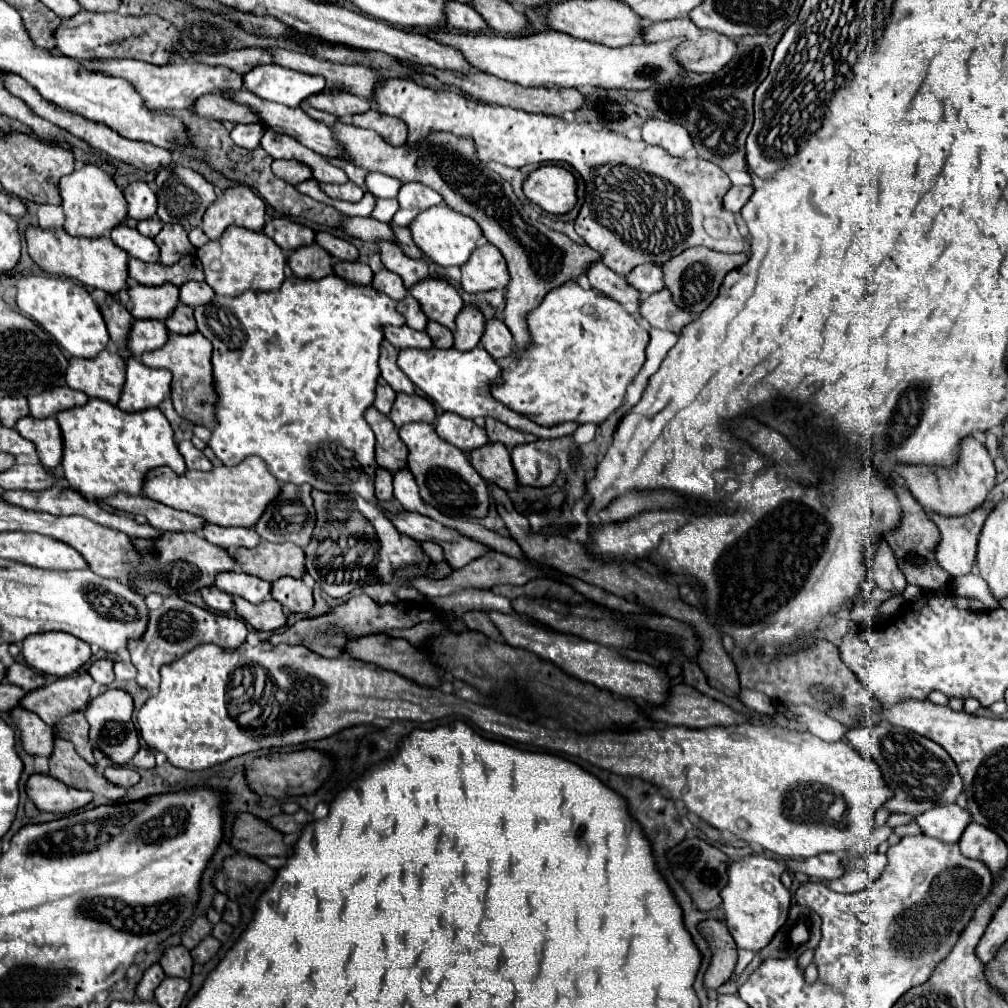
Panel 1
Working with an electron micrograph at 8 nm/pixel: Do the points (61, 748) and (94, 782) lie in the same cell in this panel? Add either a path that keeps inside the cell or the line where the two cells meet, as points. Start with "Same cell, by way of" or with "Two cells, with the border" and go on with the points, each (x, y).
Same cell, by way of (75, 765)

